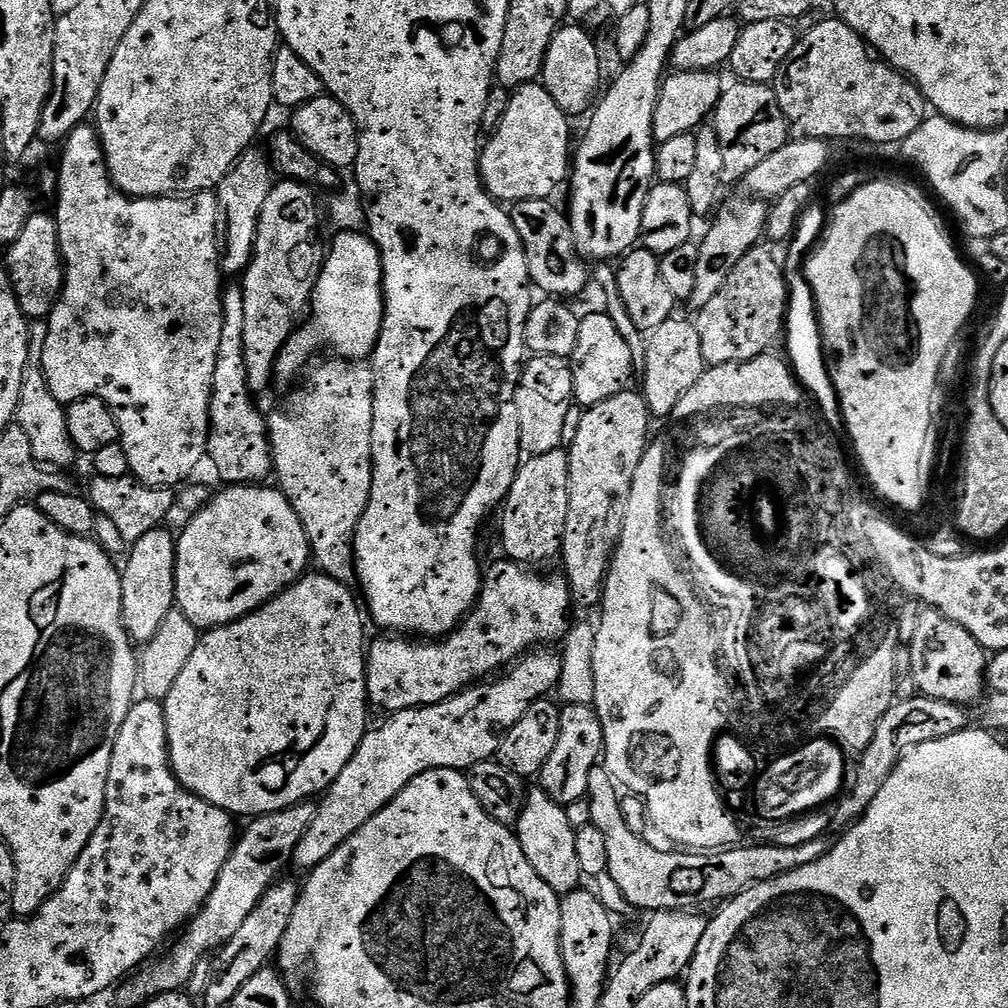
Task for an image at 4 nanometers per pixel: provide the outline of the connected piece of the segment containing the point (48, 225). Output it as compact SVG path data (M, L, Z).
M34 212L5 255L5 267L11 278L12 289L19 299L24 315L29 319L43 319L52 312L56 298L64 285L64 267L60 256L55 217Z

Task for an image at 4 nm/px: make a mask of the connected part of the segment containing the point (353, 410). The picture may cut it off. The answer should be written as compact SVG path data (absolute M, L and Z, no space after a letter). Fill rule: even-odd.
M328 358L325 364L317 363L311 369L312 384L305 388L300 388L292 396L292 401L285 406L281 412L276 412L273 416L267 417L268 421L268 441L272 444L272 466L275 479L282 489L285 498L294 506L298 518L302 518L302 526L306 530L306 538L312 547L312 560L321 573L338 582L351 585L356 580L356 561L354 559L354 541L356 538L356 527L370 502L370 490L372 489L372 427L374 426L374 374L367 363L343 358Z

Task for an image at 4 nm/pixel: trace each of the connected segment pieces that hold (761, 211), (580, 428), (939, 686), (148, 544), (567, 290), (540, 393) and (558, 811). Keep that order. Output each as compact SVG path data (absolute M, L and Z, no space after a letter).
M743 195L732 196L729 200L727 197L719 205L718 211L711 221L711 223L713 222L712 229L705 234L704 240L699 241L700 253L698 254L696 281L694 281L694 294L690 294L690 298L686 302L687 307L692 307L692 310L704 308L706 302L711 302L717 296L718 290L722 290L722 286L726 286L726 278L730 278L734 266L738 266L738 262L742 262L742 258L746 258L749 250L757 247L765 239L769 205L759 196Z
M625 390L614 394L614 398L606 398L606 402L598 402L593 408L583 413L584 417L576 424L576 433L571 433L572 445L567 445L568 465L570 466L570 482L568 483L568 513L566 514L566 530L562 561L563 573L568 578L568 586L572 589L572 602L577 609L592 608L604 598L604 582L608 579L608 570L616 545L620 543L622 526L626 522L626 502L630 502L630 485L634 482L634 473L638 470L638 462L642 462L642 454L648 449L650 431L648 420L650 413L648 403L639 391Z
M924 610L918 618L918 627L909 648L913 663L910 680L916 683L915 691L919 695L965 706L976 706L983 701L990 656L970 630L940 612Z
M161 526L150 530L150 534L142 534L138 542L130 545L123 563L120 574L122 622L129 638L143 646L158 634L158 626L162 626L176 608L176 542L173 533Z
M551 199L523 200L511 205L510 215L526 250L529 281L549 297L568 298L566 296L578 295L590 284L590 268L576 248L571 219L565 213L563 216L552 203Z
M554 356L531 357L521 371L519 386L516 388L516 405L520 424L520 448L525 455L546 454L561 447L566 438L566 420L570 408L574 406L571 365L565 359Z
M539 786L533 787L533 792L531 789L527 793L520 821L514 825L514 831L516 839L522 846L522 854L526 854L526 862L530 862L530 866L534 866L534 870L538 870L538 878L542 878L546 882L546 886L550 886L550 890L556 892L557 897L562 898L566 893L575 892L581 887L582 873L578 866L578 853L574 846L576 829L570 826L570 818L566 818L565 805L553 802Z

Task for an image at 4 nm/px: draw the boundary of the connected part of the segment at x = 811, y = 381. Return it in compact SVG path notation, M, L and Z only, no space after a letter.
M811 205L803 213L796 227L796 232L790 242L789 250L782 264L785 272L785 280L788 284L789 301L786 309L784 343L788 348L789 363L793 373L801 385L813 396L821 413L830 426L832 432L843 431L844 417L837 398L836 388L828 372L827 360L824 359L823 340L820 334L819 316L816 314L816 302L813 298L812 285L804 271L804 263L808 253L817 245L823 235L826 224L826 214L817 207Z

